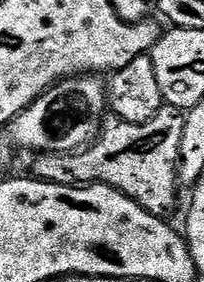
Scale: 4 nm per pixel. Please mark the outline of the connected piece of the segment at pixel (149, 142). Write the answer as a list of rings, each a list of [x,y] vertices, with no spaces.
[[[175,108],[159,110],[146,124],[130,124],[121,118],[113,117],[103,123],[98,137],[87,148],[70,154],[41,154],[35,160],[31,177],[42,182],[53,182],[63,186],[113,186],[130,200],[134,200],[142,209],[151,214],[168,216],[176,206],[176,190],[178,179],[176,167],[180,165],[180,145],[182,144],[182,128],[184,114]]]

